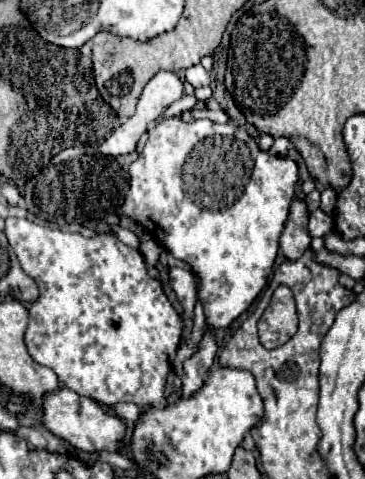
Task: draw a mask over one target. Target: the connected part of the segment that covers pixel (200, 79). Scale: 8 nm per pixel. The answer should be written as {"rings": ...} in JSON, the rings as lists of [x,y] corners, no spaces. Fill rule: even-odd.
{"rings":[[[201,65],[189,67],[189,69],[185,71],[185,77],[187,77],[187,81],[189,81],[193,87],[201,87],[201,85],[209,85],[209,83],[211,83],[209,71],[205,71]]]}

